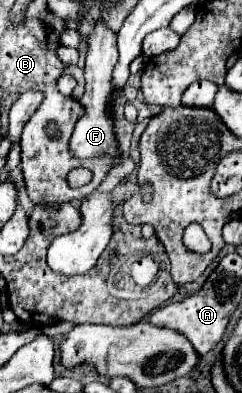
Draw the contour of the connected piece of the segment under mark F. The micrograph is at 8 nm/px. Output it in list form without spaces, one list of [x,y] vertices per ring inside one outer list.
[[[102,23],[96,25],[92,35],[88,35],[88,55],[86,55],[86,89],[80,99],[80,105],[84,109],[84,115],[76,121],[74,133],[70,137],[70,151],[78,159],[96,159],[96,157],[108,157],[112,161],[112,167],[116,165],[120,157],[118,137],[116,137],[116,117],[114,117],[114,105],[112,95],[116,91],[116,85],[112,83],[112,71],[116,67],[116,33],[104,27]]]

